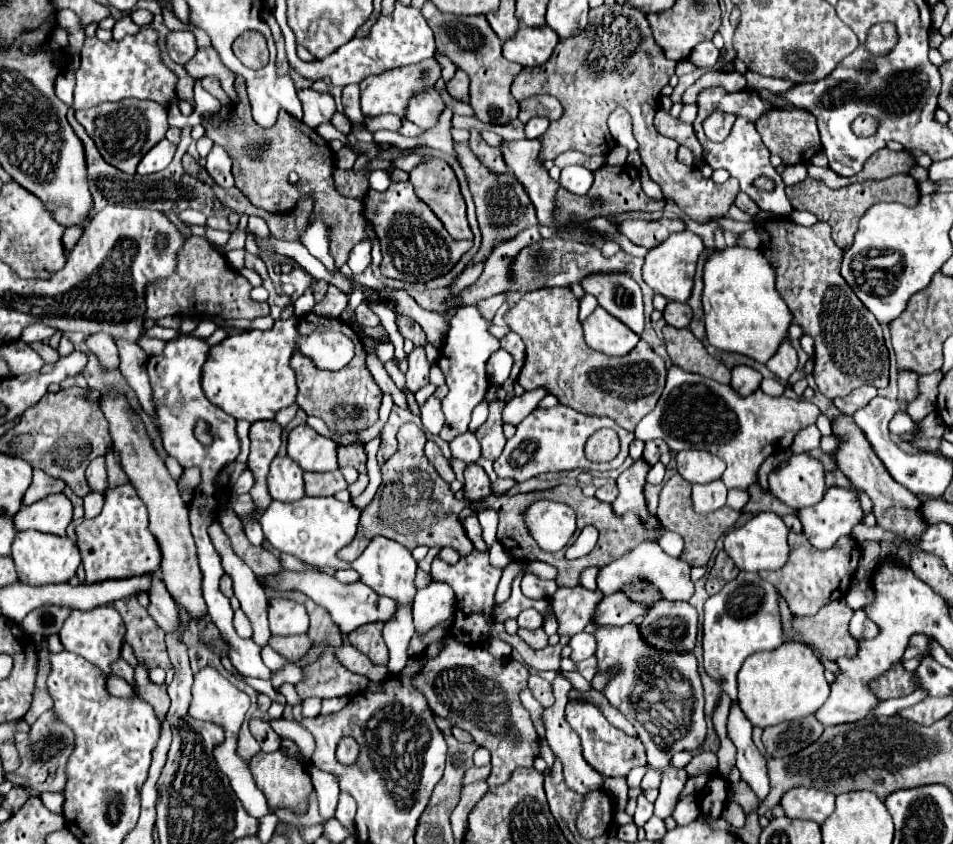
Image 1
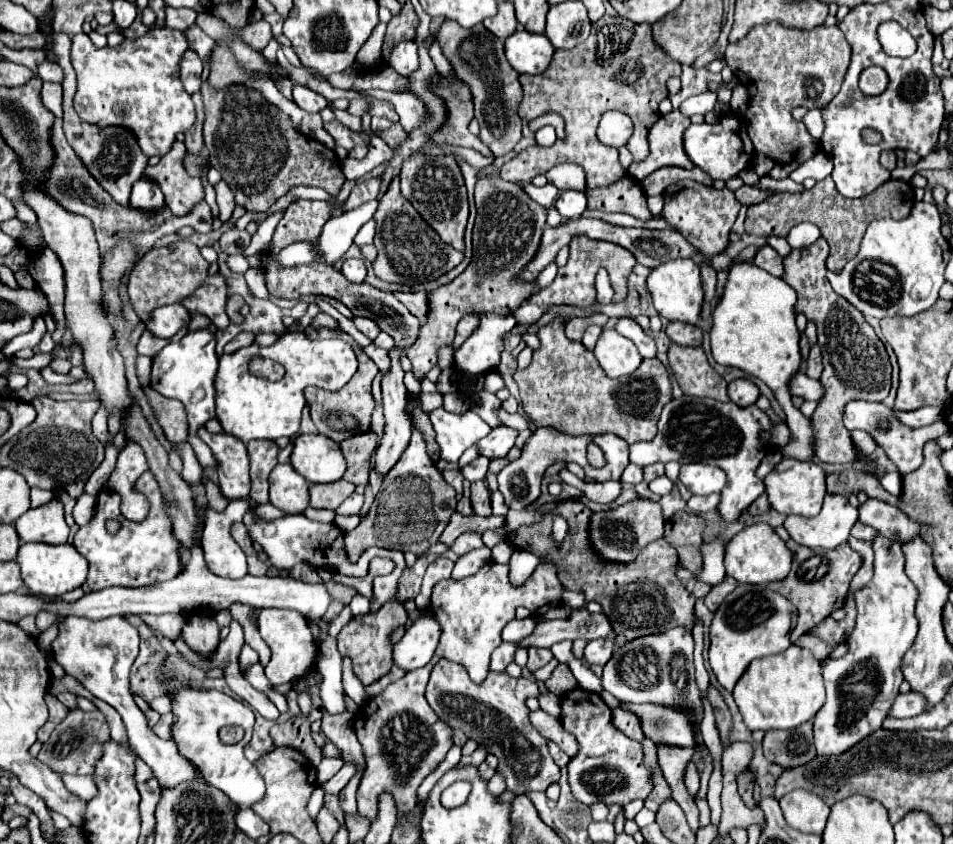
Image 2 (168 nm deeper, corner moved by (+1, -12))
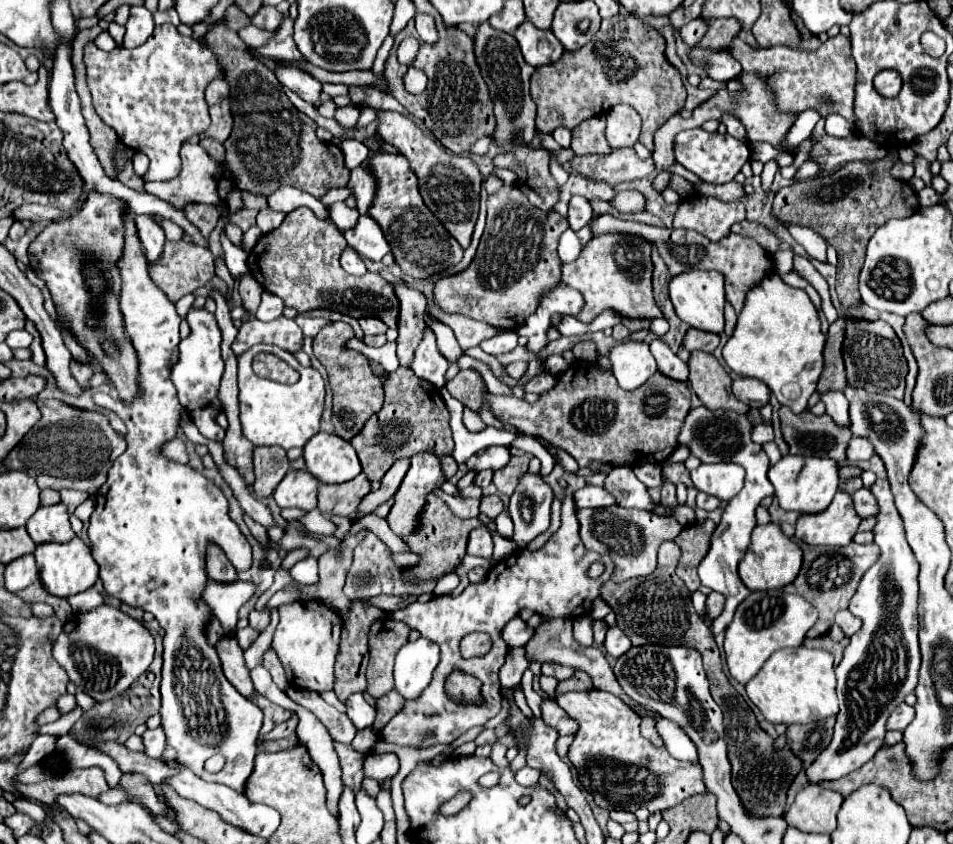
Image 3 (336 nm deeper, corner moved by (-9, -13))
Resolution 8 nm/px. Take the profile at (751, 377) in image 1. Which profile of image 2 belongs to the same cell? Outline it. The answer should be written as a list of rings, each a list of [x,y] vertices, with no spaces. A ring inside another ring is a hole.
[[[733,380],[729,382],[729,398],[739,406],[751,406],[761,396],[759,388],[751,380]]]

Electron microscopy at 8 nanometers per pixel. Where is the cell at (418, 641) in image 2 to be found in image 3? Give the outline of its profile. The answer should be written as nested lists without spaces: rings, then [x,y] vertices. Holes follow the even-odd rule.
[[[421,637],[417,641],[409,641],[407,645],[403,645],[397,653],[395,659],[395,689],[405,697],[405,699],[415,699],[417,695],[421,695],[421,691],[429,685],[431,681],[431,673],[439,663],[439,645]]]

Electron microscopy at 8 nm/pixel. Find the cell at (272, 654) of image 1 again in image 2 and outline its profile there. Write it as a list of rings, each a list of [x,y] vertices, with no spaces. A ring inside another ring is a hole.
[[[265,608],[259,612],[259,632],[267,646],[271,648],[271,662],[265,668],[265,674],[273,686],[289,684],[295,678],[307,678],[315,666],[319,646],[311,634],[307,618],[295,610],[279,610],[279,608]]]

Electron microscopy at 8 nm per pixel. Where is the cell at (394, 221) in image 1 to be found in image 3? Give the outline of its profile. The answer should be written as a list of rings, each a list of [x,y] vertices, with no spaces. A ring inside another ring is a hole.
[[[379,153],[371,159],[371,169],[377,177],[377,197],[369,209],[369,215],[381,225],[403,273],[415,279],[427,279],[457,265],[463,259],[463,249],[425,207],[417,191],[417,177],[409,169],[409,161],[401,153]]]

